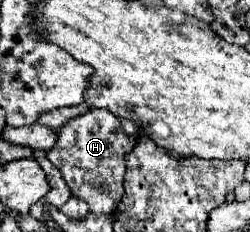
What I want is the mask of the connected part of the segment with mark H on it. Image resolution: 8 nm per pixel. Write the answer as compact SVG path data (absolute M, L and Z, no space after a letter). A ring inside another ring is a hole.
M90 109L58 129L58 139L48 151L48 159L60 169L72 195L86 201L92 213L114 213L122 197L122 179L126 171L124 155L132 151L134 143L134 137L122 131L116 115L106 109Z

